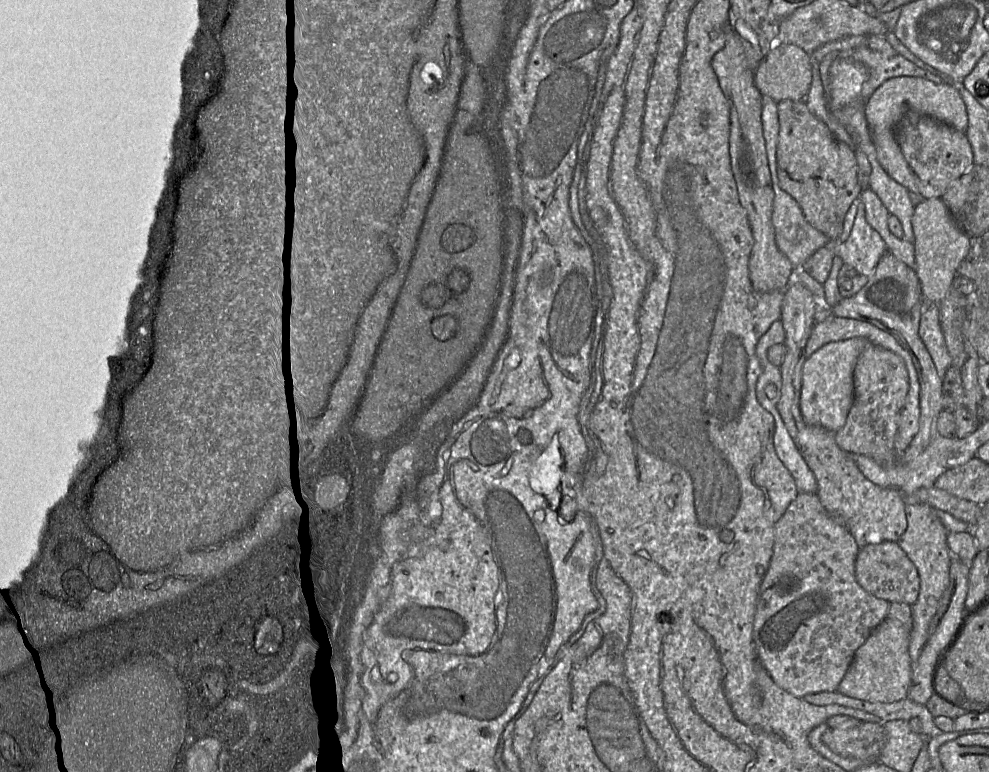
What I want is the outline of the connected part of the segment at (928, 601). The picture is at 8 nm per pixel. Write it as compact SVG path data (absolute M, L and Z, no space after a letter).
M905 504L905 515L906 515L906 520L907 520L907 526L906 526L906 530L903 533L903 535L897 540L898 546L904 551L904 553L906 554L908 559L914 564L914 566L918 572L919 579L920 579L920 588L919 588L917 600L915 601L915 603L913 605L911 605L912 629L910 631L910 642L909 642L909 647L908 647L908 652L909 652L909 656L910 656L911 662L912 662L912 672L913 672L913 663L917 663L918 658L920 656L920 653L926 643L929 626L930 626L931 621L937 611L939 600L949 584L949 567L950 567L950 562L951 562L953 556L952 556L952 554L948 548L948 545L947 545L947 535L949 532L969 532L972 534L972 527L969 524L967 524L966 522L963 522L961 520L956 519L955 517L951 516L950 514L948 514L946 512L936 511L936 510L937 509L933 509L930 506L924 505L924 504L923 505Z

